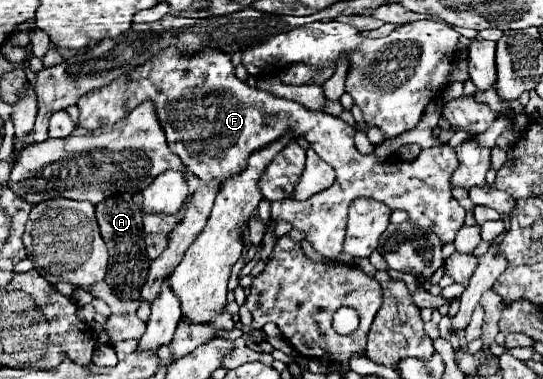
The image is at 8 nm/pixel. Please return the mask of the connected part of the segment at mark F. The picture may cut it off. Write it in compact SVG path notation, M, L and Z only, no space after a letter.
M168 47L166 51L148 59L144 65L134 67L134 71L120 75L114 83L82 95L76 103L78 109L80 109L78 127L94 131L94 129L100 129L102 125L114 125L118 119L128 115L138 103L142 103L146 99L154 101L154 105L156 105L158 119L164 127L170 149L182 159L182 163L186 163L188 171L194 173L202 181L210 181L210 179L226 181L228 177L240 173L242 169L246 168L248 155L252 151L266 147L287 132L290 132L295 140L304 137L312 145L312 149L336 171L336 181L328 189L324 189L324 191L320 191L320 193L316 193L316 195L312 195L304 201L296 201L296 199L272 201L270 203L270 219L272 221L286 221L294 229L302 231L306 235L306 239L312 243L314 251L320 253L322 257L336 259L340 255L348 207L358 197L370 197L374 201L384 203L390 209L406 211L408 221L412 225L422 227L422 229L430 229L432 233L438 235L438 239L442 243L454 243L456 233L464 225L466 211L460 207L460 203L452 197L452 191L450 191L452 189L450 177L458 167L456 151L450 145L422 149L420 155L414 161L394 161L394 159L380 161L374 153L364 155L354 145L354 127L344 123L340 117L328 115L324 111L312 113L312 111L306 111L306 107L302 107L294 101L280 99L280 97L276 97L268 91L250 87L246 81L240 81L236 77L230 55L226 55L224 51L202 49L198 53L178 53L174 47Z

